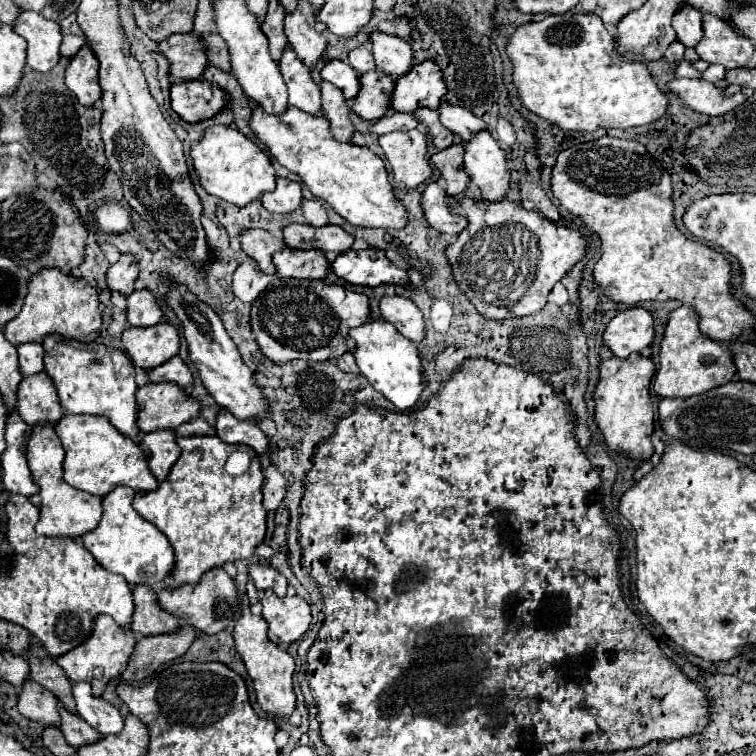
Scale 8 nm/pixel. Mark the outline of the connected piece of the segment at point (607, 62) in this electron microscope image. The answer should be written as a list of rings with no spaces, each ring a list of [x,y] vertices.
[[[548,15],[546,19],[542,21],[530,21],[530,23],[524,23],[520,25],[514,35],[508,39],[506,43],[506,53],[510,57],[510,63],[512,63],[512,81],[514,81],[514,87],[516,87],[516,93],[518,93],[518,99],[522,103],[522,107],[526,107],[530,113],[542,117],[544,121],[564,129],[564,131],[596,131],[598,127],[606,127],[606,129],[628,129],[628,127],[638,127],[638,125],[648,125],[656,119],[660,119],[668,107],[668,97],[656,87],[652,75],[648,73],[646,69],[646,63],[640,63],[640,61],[630,61],[630,59],[624,59],[624,57],[618,57],[618,53],[614,53],[614,37],[610,35],[610,31],[604,27],[604,23],[594,17],[594,15]]]

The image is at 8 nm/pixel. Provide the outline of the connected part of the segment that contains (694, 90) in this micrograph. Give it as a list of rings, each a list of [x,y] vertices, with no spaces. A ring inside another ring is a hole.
[[[672,79],[668,89],[678,95],[686,107],[704,115],[724,115],[746,99],[742,93],[722,97],[722,89],[716,89],[704,79]]]

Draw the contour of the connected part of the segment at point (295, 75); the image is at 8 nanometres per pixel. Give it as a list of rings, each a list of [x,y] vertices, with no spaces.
[[[286,45],[280,57],[280,73],[288,85],[288,103],[306,113],[320,113],[320,89],[314,83],[312,71],[298,61],[290,45]]]

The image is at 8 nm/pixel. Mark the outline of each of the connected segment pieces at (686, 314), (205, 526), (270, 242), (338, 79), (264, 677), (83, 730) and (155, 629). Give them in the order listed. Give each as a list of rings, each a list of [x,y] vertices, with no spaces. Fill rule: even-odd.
[[[678,307],[670,313],[664,337],[660,341],[660,365],[652,389],[660,397],[692,397],[728,383],[736,373],[730,349],[704,337],[698,329],[698,315],[692,307]]]
[[[192,435],[192,437],[176,437],[182,455],[176,465],[172,465],[166,481],[158,485],[156,491],[136,493],[134,509],[152,525],[156,525],[170,541],[174,549],[174,569],[166,577],[172,581],[172,587],[180,587],[184,583],[198,583],[202,573],[220,567],[226,561],[248,559],[256,545],[262,543],[266,533],[266,509],[262,507],[262,467],[258,454],[244,444],[224,443],[216,435]]]
[[[242,229],[240,245],[242,245],[242,251],[248,257],[252,257],[264,273],[276,273],[270,257],[272,253],[286,247],[280,237],[274,237],[272,233],[262,231],[262,229]]]
[[[330,59],[324,63],[322,71],[320,71],[322,79],[334,83],[346,99],[350,97],[356,97],[358,89],[360,89],[360,81],[358,81],[358,75],[354,73],[354,69],[350,69],[350,65],[346,65],[344,61],[340,59]]]
[[[244,609],[242,617],[236,621],[234,627],[234,641],[236,641],[236,651],[240,653],[250,679],[254,681],[254,689],[256,689],[256,701],[260,705],[260,709],[268,715],[268,717],[282,717],[282,719],[290,719],[290,715],[296,709],[296,693],[292,687],[292,675],[294,675],[294,659],[278,649],[278,645],[274,645],[268,635],[268,625],[260,615],[252,615],[250,609]]]
[[[62,703],[58,705],[58,711],[60,711],[60,729],[72,747],[80,747],[80,745],[94,743],[100,739],[100,733],[90,729],[90,725],[86,725],[86,721],[78,717],[78,713],[66,711]]]
[[[136,585],[134,591],[134,615],[130,629],[140,635],[160,635],[160,633],[172,633],[180,625],[180,619],[172,613],[164,611],[158,601],[156,593],[146,585]]]

